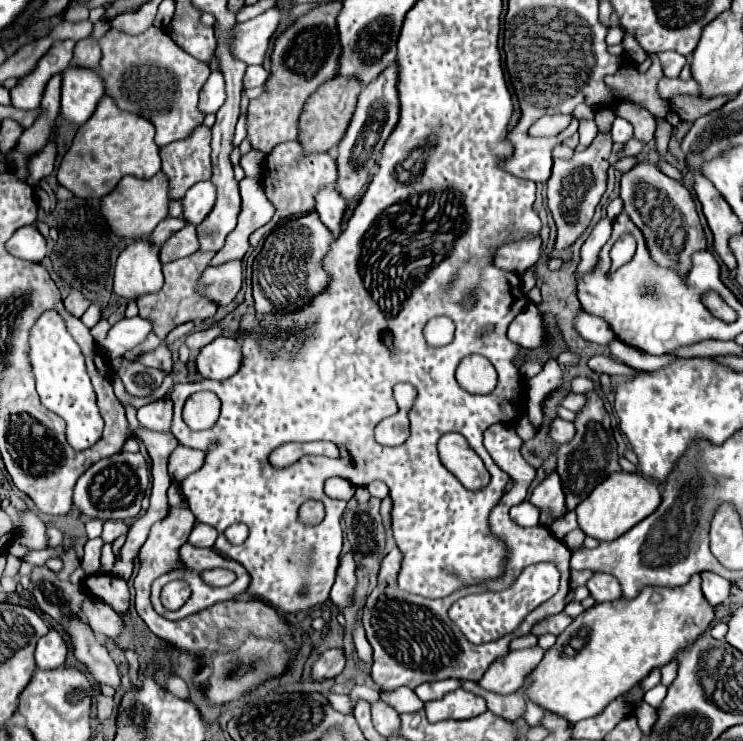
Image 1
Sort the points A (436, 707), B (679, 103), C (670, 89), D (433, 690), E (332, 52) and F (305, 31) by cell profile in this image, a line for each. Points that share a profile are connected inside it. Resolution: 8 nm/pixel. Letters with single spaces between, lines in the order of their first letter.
A
B
C
D
E F

